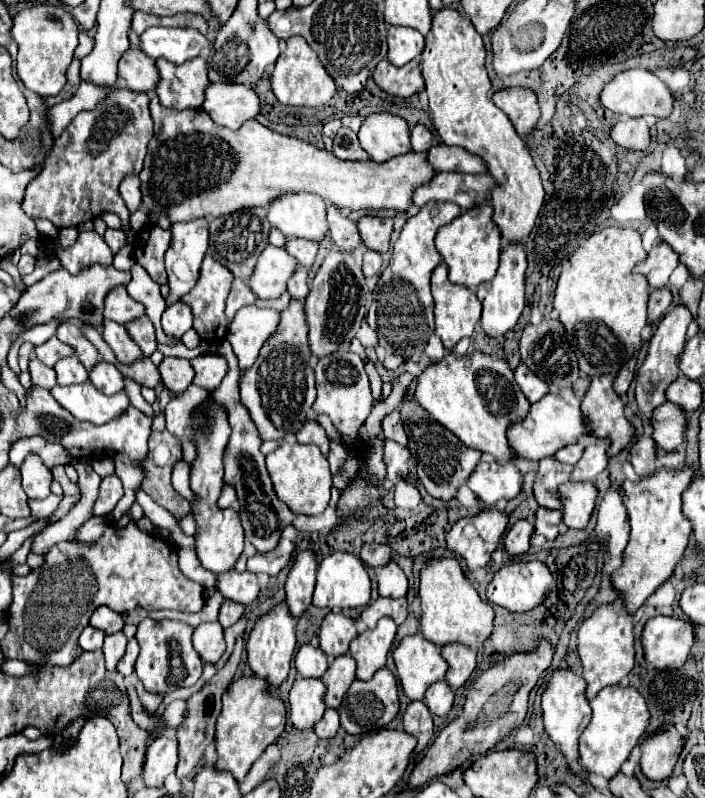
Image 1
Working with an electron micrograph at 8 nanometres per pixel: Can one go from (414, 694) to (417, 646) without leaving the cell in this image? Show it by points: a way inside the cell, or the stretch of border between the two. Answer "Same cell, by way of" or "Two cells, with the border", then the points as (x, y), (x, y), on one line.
Same cell, by way of (415, 693)

